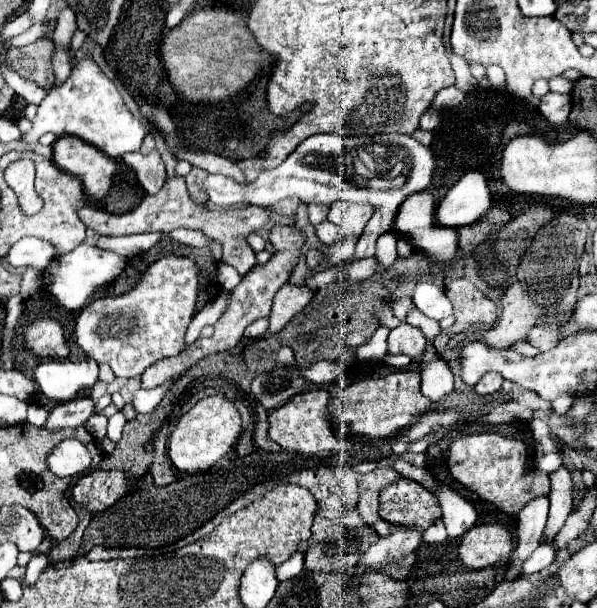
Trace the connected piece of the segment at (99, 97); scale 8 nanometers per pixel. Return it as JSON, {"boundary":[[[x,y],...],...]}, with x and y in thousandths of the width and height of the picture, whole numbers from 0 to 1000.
{"boundary":[[[141,94],[137,100],[127,104],[114,133],[80,150],[54,202],[57,202],[54,215],[37,222],[37,232],[44,235],[60,235],[77,215],[87,215],[97,225],[127,222],[191,262],[204,258],[208,252],[231,248],[245,222],[245,212],[238,209],[238,202],[208,173],[194,140],[171,120],[171,113],[151,94]]]}

